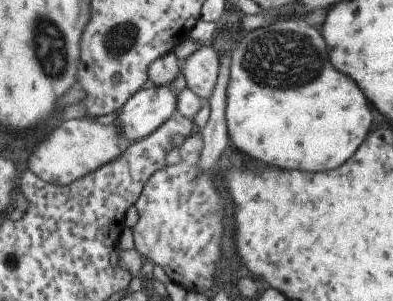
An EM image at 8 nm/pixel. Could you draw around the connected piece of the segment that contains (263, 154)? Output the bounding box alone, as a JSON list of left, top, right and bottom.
[226,18,374,171]

